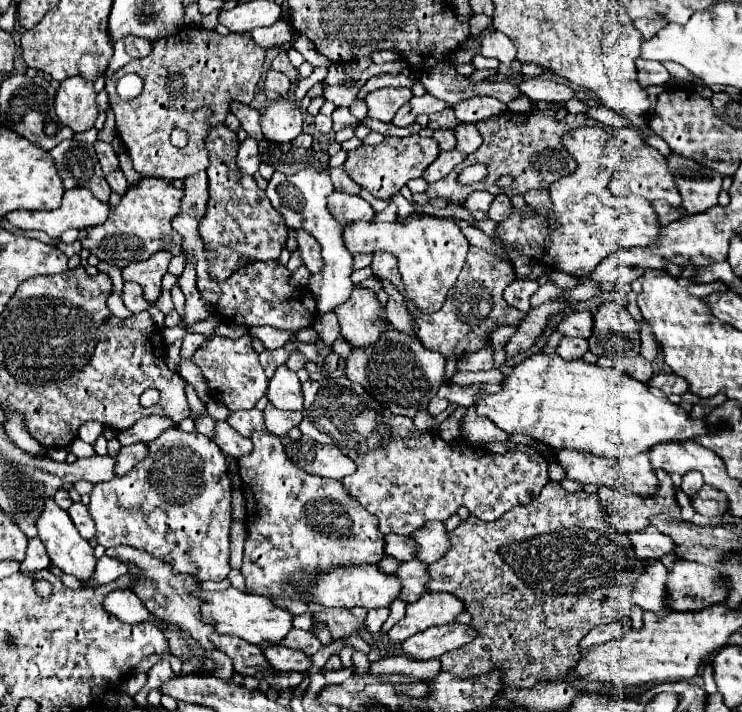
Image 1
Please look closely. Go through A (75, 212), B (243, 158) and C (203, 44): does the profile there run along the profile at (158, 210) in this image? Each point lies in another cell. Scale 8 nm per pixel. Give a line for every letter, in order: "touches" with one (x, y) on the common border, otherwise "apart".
A: touches (98, 223)
B: apart
C: touches (156, 177)

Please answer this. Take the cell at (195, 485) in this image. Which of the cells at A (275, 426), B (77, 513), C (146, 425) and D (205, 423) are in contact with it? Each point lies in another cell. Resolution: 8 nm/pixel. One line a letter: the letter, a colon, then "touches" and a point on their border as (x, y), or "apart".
A: apart
B: touches (92, 519)
C: touches (162, 434)
D: touches (205, 435)

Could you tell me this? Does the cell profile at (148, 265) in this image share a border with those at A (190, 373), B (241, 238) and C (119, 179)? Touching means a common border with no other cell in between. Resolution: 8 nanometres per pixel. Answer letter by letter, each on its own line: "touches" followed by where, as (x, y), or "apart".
A: apart
B: apart
C: apart

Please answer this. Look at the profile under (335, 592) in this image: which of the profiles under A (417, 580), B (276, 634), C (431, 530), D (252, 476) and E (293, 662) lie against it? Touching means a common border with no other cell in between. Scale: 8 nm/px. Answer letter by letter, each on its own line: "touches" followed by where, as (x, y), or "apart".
A: touches (401, 582)
B: apart
C: apart
D: touches (334, 569)
E: apart

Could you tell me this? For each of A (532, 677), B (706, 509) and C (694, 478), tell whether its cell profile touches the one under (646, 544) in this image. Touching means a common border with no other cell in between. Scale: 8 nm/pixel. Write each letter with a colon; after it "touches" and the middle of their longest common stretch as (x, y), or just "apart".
A: touches (634, 548)
B: apart
C: apart

